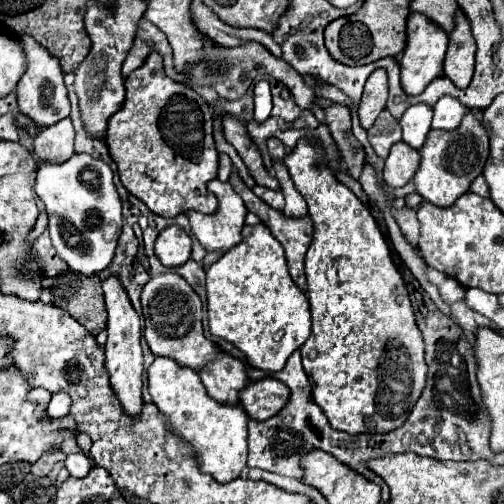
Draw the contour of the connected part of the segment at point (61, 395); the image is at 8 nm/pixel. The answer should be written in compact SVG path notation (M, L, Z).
M55 392L51 402L49 402L49 406L47 406L47 412L53 418L61 418L61 416L69 414L69 406L71 406L69 394L67 392Z

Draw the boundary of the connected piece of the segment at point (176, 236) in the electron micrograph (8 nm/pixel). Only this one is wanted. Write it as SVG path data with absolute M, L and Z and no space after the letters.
M167 226L161 230L155 242L155 254L163 266L177 268L191 258L191 238L179 226Z

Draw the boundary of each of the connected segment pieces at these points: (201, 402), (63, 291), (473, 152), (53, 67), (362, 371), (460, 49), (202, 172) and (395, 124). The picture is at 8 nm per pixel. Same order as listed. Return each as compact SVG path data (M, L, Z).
M155 358L147 370L149 394L153 404L163 412L171 428L183 436L195 450L201 460L201 470L211 474L217 482L225 484L241 476L247 462L247 422L249 416L243 412L241 404L221 404L203 388L199 374L191 368L179 366L171 358Z
M71 272L69 282L51 288L55 306L69 312L93 336L107 326L107 310L99 276L83 276Z
M471 112L463 118L463 124L457 130L431 130L419 154L421 164L413 178L417 192L423 196L423 200L433 202L435 206L451 206L459 196L469 190L471 182L483 172L489 156L489 136L485 126Z
M19 36L19 42L21 42L25 56L27 56L27 70L17 84L19 112L29 116L37 128L53 126L59 120L69 116L69 98L67 98L67 88L63 82L63 72L61 72L59 60L55 56L51 56L43 46L39 46L29 36Z
M303 140L303 144L291 150L283 160L295 188L307 200L309 216L315 224L313 242L305 258L313 330L301 346L303 368L311 380L313 400L321 406L335 430L347 434L393 432L405 424L411 408L425 388L427 364L423 360L423 338L415 324L405 282L391 262L387 242L383 240L373 216L347 186L339 184L335 176L327 172L327 168L319 168L319 156L323 156L319 146Z
M463 10L455 16L455 30L449 34L449 50L445 56L445 76L453 80L457 88L467 88L475 68L475 38Z
M151 52L145 64L125 80L125 90L125 104L109 118L105 136L123 186L163 218L191 210L215 214L217 198L207 190L207 182L217 178L219 168L211 106L187 84L165 76L159 52Z
M383 110L375 120L375 124L367 130L367 134L369 134L369 142L375 148L375 154L387 158L391 146L401 140L401 126L399 120L395 120L387 110Z

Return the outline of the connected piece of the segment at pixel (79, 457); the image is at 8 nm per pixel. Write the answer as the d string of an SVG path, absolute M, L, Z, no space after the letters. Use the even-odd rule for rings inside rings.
M69 454L65 460L65 466L73 478L85 478L91 470L91 460L83 454Z

